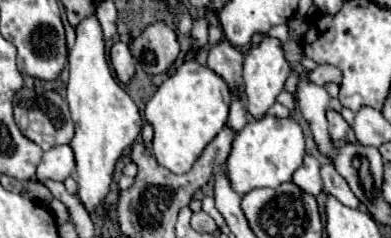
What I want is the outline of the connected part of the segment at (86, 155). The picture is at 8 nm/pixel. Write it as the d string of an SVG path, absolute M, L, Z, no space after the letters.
M95 16L85 18L75 30L77 40L73 50L69 52L69 82L67 82L67 102L75 124L75 136L71 138L69 146L73 148L77 160L79 198L85 210L89 214L95 214L103 206L105 196L109 194L117 160L139 136L143 120L139 116L139 108L135 106L135 102L119 86L119 82L113 78L109 70L101 26L97 24L97 18Z

